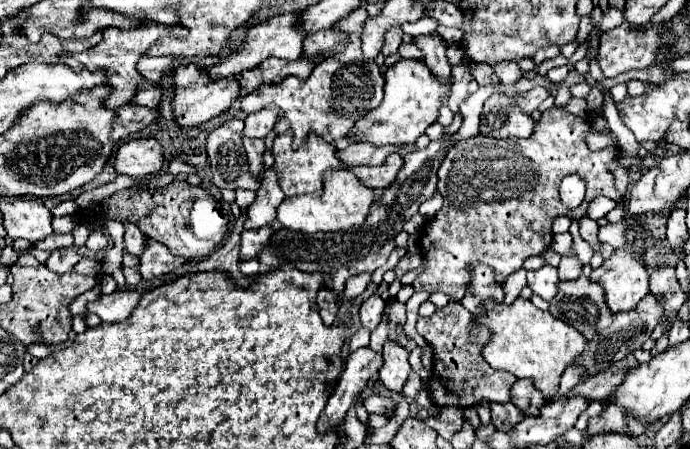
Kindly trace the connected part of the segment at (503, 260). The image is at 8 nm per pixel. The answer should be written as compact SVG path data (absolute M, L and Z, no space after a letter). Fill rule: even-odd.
M551 107L543 111L543 117L535 125L535 133L529 139L491 139L477 135L471 139L463 139L455 147L451 147L439 167L437 185L437 191L443 195L445 203L443 209L421 227L421 253L427 259L427 269L413 281L413 289L425 293L441 291L453 301L461 301L467 293L467 287L471 285L471 263L485 263L493 267L495 281L503 287L505 279L511 273L519 271L527 257L543 253L549 247L553 239L551 223L555 217L565 215L573 221L579 221L585 215L589 201L597 195L619 201L621 195L617 193L613 173L609 171L609 163L617 161L619 149L617 145L611 145L601 151L591 151L585 143L591 131L591 117L577 117L571 115L567 109ZM571 173L579 175L587 185L587 195L575 211L565 209L559 199L559 183L565 175Z

